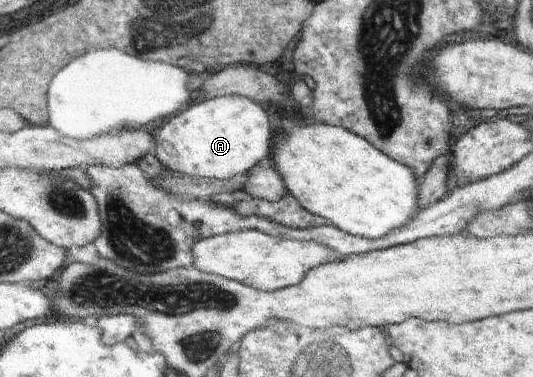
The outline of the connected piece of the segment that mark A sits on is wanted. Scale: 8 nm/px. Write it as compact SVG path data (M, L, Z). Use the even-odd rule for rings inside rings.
M223 95L204 98L192 103L174 119L167 119L164 127L156 133L156 147L152 153L164 168L189 178L220 178L229 180L237 175L245 175L257 163L268 157L273 142L274 126L269 110L251 100L237 95Z

